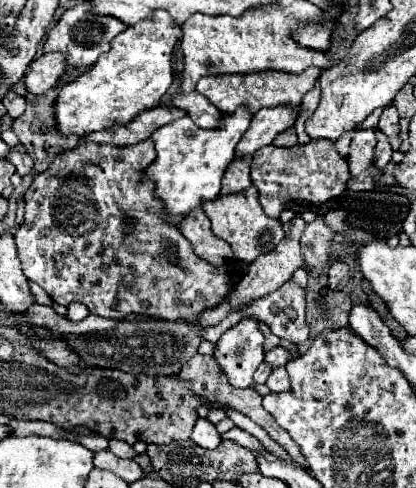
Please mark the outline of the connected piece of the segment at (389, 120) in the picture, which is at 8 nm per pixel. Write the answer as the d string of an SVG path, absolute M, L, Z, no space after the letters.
M395 106L385 108L385 112L381 114L381 120L379 120L379 130L385 132L387 136L399 134L399 114L397 114Z

